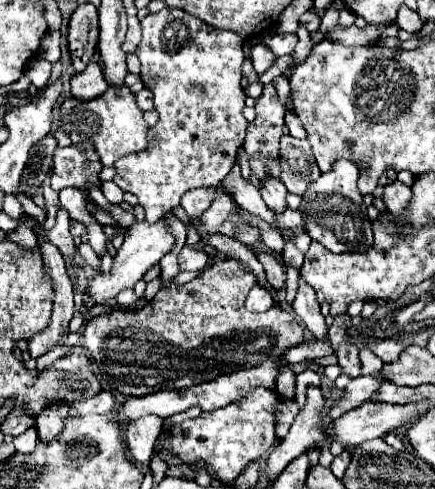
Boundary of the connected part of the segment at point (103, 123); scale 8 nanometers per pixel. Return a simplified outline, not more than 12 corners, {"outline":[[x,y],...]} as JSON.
{"outline":[[128,86],[64,100],[58,126],[90,140],[104,166],[146,150]]}

